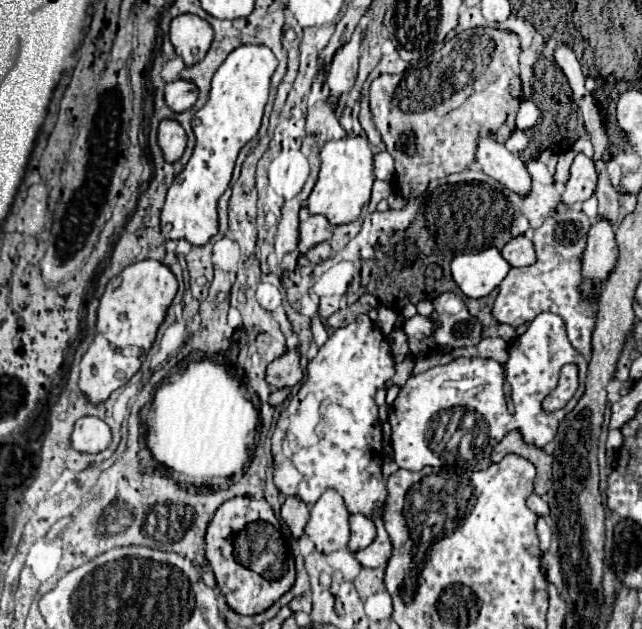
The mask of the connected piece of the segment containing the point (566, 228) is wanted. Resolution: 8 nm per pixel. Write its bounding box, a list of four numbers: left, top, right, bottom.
[492,210,598,360]

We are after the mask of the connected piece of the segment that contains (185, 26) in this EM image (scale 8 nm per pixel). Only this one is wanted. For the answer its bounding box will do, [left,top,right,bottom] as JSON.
[170,14,212,66]

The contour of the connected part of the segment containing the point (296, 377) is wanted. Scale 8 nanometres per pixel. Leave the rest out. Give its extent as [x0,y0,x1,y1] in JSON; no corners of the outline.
[266,350,302,390]

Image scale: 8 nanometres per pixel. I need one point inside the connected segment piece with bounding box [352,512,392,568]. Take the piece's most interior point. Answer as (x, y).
(377, 554)

